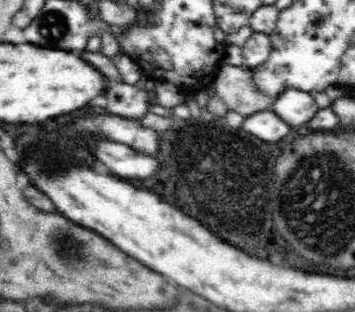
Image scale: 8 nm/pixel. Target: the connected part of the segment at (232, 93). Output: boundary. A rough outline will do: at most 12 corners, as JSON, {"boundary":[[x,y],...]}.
{"boundary":[[221,62],[215,90],[243,118],[273,101],[252,80],[253,68]]}

